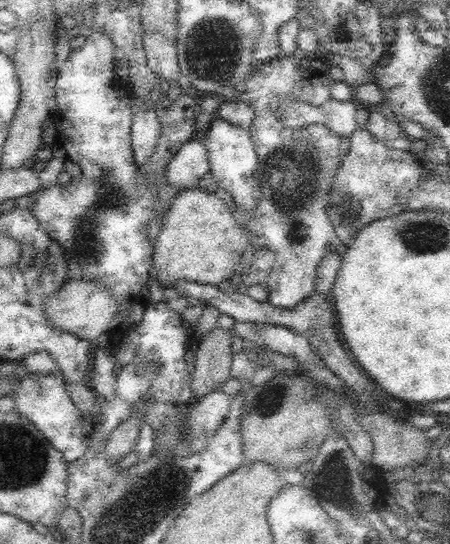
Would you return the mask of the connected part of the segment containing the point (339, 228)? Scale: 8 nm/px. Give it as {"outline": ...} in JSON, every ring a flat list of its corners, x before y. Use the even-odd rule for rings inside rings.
{"outline":[[366,127,355,128,350,135,350,148,336,169,330,198,326,205,330,222,338,238,342,241,342,248,347,247,353,241,353,237,363,226,375,219,397,215,405,210,405,205,400,204,398,195,405,194,406,196,414,188,417,188,422,179,422,173,425,173,425,168,417,154,411,155,409,150,389,149,382,141,375,139]]}

